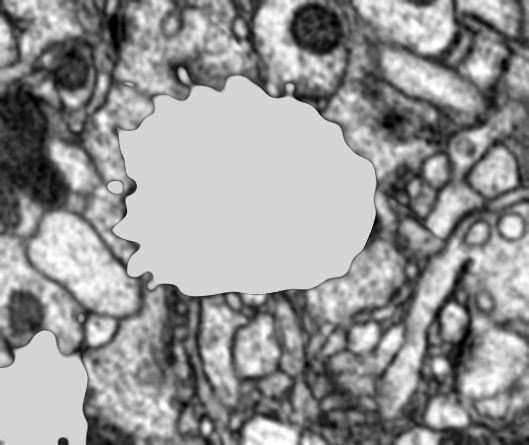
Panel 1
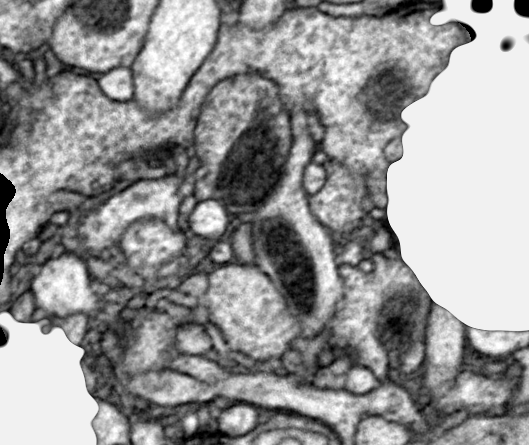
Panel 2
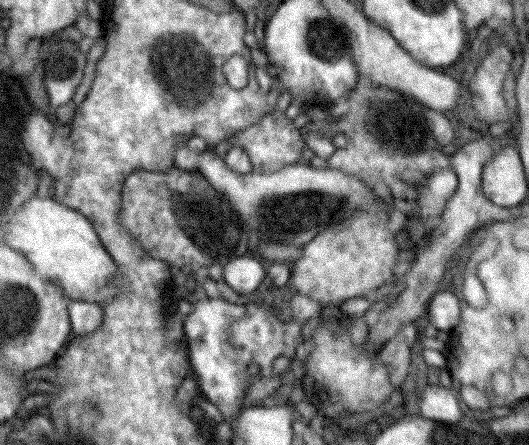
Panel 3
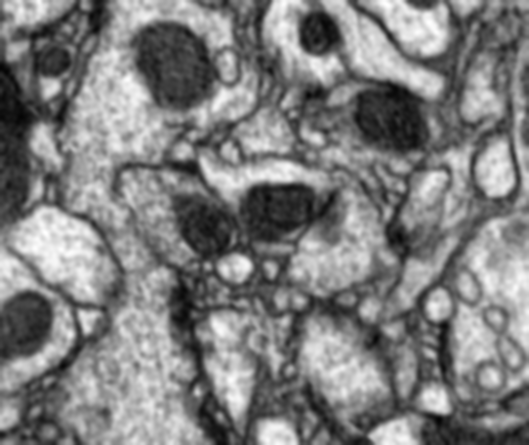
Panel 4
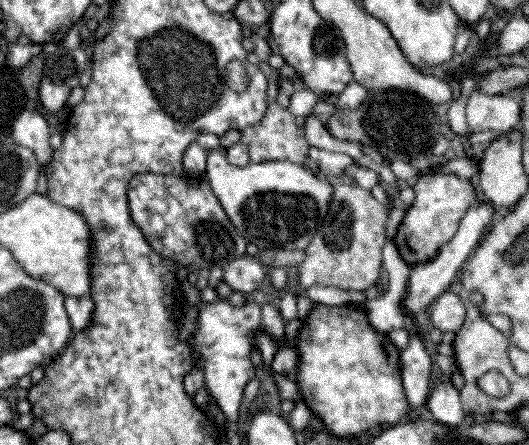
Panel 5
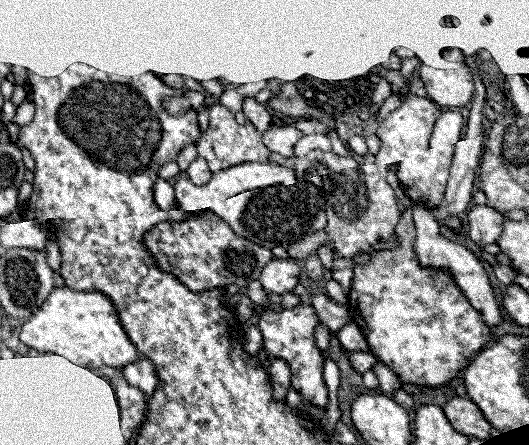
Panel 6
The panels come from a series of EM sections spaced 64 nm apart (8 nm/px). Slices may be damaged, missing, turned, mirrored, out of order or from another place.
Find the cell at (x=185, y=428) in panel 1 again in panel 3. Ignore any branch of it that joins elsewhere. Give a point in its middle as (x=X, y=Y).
(x=186, y=396)

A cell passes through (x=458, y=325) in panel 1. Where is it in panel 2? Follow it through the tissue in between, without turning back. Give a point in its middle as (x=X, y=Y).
(x=242, y=418)

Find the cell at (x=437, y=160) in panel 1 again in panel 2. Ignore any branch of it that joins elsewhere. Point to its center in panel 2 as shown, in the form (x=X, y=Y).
(x=359, y=380)

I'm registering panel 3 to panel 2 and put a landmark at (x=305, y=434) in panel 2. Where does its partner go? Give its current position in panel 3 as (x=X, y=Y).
(x=478, y=251)

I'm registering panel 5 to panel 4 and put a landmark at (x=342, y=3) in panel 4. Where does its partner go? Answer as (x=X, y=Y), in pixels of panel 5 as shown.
(x=350, y=10)

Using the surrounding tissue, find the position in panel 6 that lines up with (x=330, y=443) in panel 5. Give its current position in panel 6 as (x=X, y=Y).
(x=428, y=393)

